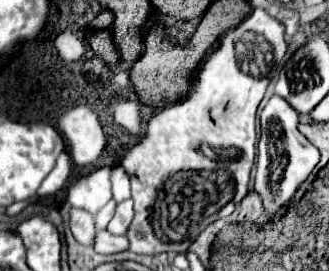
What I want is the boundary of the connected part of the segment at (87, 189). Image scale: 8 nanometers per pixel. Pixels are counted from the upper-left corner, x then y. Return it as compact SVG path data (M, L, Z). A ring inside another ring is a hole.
M99 168L89 176L83 176L67 190L67 202L73 208L87 210L97 214L109 200L113 198L111 192L111 168Z

